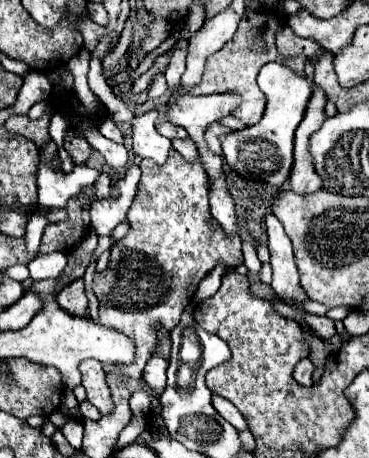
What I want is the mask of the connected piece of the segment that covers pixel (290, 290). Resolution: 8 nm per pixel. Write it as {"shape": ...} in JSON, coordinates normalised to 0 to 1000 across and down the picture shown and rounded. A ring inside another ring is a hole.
{"shape":[[[718,472],[718,493],[729,511],[729,550],[734,550],[734,581],[740,581],[740,616],[734,629],[751,638],[762,655],[799,668],[832,655],[821,629],[810,624],[810,594],[794,568],[789,524],[767,502],[767,489],[740,472]]]}

